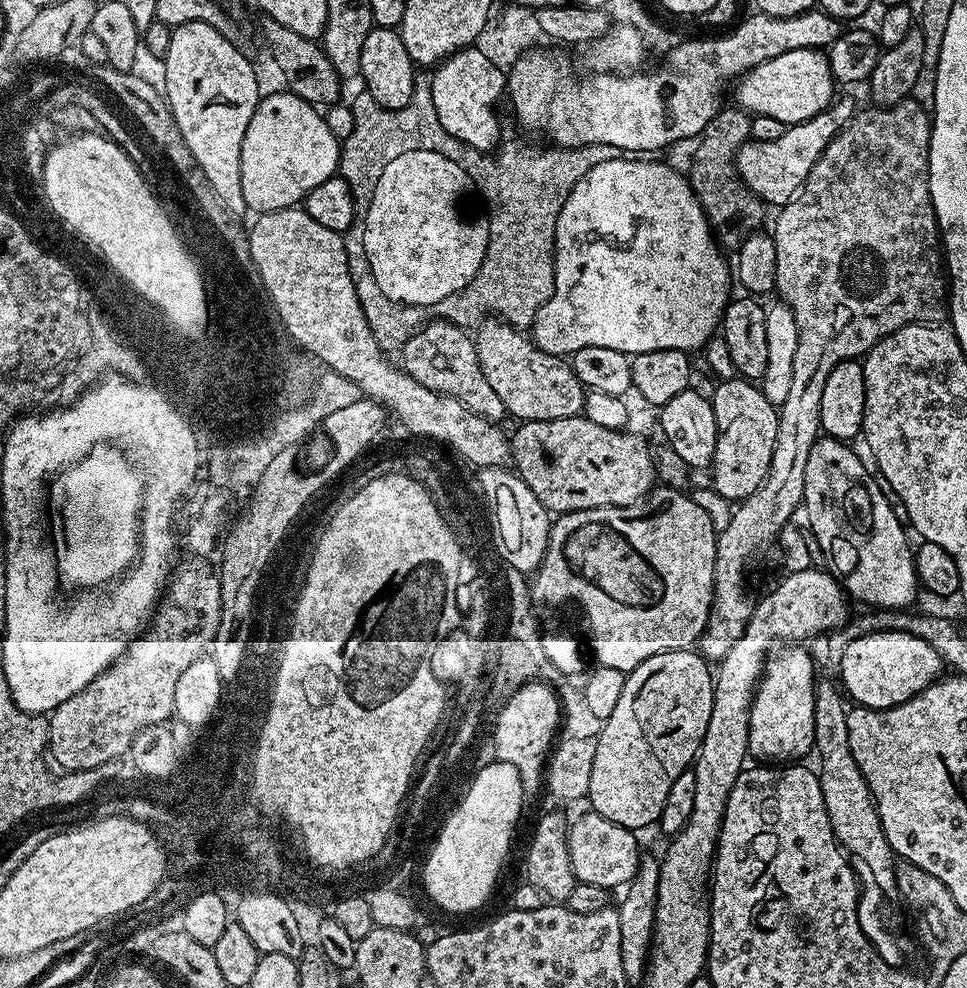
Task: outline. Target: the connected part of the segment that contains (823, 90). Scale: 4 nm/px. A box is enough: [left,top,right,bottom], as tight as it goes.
[735,48,834,126]

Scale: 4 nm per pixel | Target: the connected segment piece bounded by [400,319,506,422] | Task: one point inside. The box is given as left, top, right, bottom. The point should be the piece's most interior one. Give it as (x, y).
(440, 356)

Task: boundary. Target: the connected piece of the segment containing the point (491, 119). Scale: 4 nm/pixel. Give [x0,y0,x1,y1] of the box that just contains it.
[432,46,506,153]

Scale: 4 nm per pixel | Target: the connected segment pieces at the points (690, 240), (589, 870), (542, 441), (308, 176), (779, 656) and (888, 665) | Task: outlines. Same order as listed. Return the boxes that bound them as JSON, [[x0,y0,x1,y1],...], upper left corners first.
[[530,158,730,358],[568,810,642,890],[510,414,657,514],[242,90,340,214],[748,646,818,762],[838,632,946,708]]

